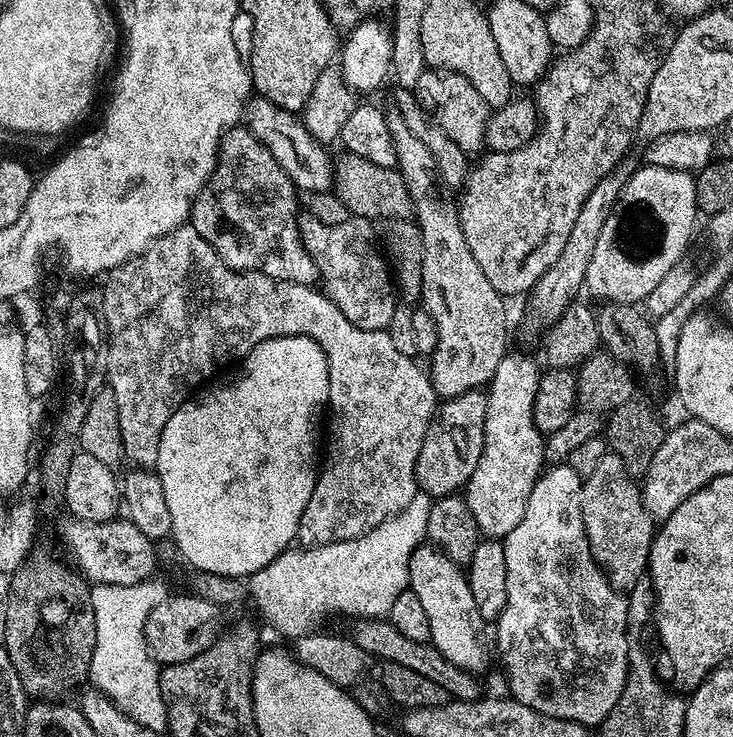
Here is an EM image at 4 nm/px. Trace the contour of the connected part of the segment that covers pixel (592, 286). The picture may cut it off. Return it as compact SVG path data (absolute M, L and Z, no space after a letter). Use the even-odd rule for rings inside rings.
M644 164L628 180L622 190L606 226L598 234L598 246L594 246L594 258L590 258L590 270L586 270L584 283L587 291L597 296L597 301L614 304L635 304L647 301L650 290L670 274L681 263L684 251L692 240L692 231L696 228L698 211L695 200L696 177L691 172L666 170L664 166Z

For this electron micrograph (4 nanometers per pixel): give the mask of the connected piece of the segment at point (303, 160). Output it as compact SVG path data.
M253 95L244 110L245 123L249 130L274 154L274 162L286 170L286 174L301 193L324 192L334 184L334 160L328 157L323 143L314 139L303 119L297 113L286 110L282 106L274 106L265 96Z

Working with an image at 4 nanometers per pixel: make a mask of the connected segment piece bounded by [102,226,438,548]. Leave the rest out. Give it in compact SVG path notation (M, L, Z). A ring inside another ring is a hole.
M191 226L170 230L170 234L158 238L142 254L138 254L134 259L113 268L111 272L107 273L105 280L108 281L102 284L102 291L104 293L104 326L108 330L106 384L107 387L114 390L114 398L118 401L118 426L122 430L124 460L127 463L132 463L132 466L140 470L148 470L155 465L158 458L158 442L162 442L162 430L166 426L166 422L170 422L170 414L174 414L174 410L178 410L178 406L182 406L184 401L193 395L201 385L211 381L217 375L215 372L223 364L233 363L232 365L235 365L243 360L247 352L254 350L254 346L258 346L270 338L305 336L318 342L318 346L322 346L322 350L326 354L326 362L330 370L328 408L330 409L330 416L332 412L332 433L329 436L327 433L328 457L325 460L323 457L322 467L319 469L314 486L314 494L310 494L310 502L306 502L306 510L302 510L302 518L296 531L296 540L306 548L353 540L378 526L382 526L382 522L386 522L390 517L397 516L406 506L406 502L410 502L410 498L414 498L414 494L418 491L416 483L418 454L422 450L426 430L436 414L438 397L436 391L432 389L429 373L425 369L423 372L415 364L417 361L413 357L402 354L402 350L398 350L398 346L394 346L394 342L390 342L390 334L387 330L362 330L358 326L354 326L354 322L350 322L350 318L346 318L346 314L342 314L342 310L338 310L338 306L334 306L332 299L325 296L319 287L312 284L282 282L261 272L236 272L230 266L226 266L226 262L222 262L222 258L218 258L214 246L210 246L210 242L206 242L206 238L202 238L202 234L198 234L198 230L194 230Z

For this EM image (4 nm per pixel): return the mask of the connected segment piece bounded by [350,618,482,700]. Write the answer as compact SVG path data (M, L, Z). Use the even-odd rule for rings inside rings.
M384 618L375 620L357 619L353 624L356 625L353 626L352 632L350 631L351 640L358 646L362 646L362 650L369 652L371 657L376 659L377 656L380 662L406 666L406 670L415 670L418 674L425 675L426 678L430 678L432 682L447 690L449 697L458 700L481 699L480 684L476 681L479 679L473 673L450 663L432 643L423 644L405 638L402 634L398 634L398 630L394 630L392 623Z

